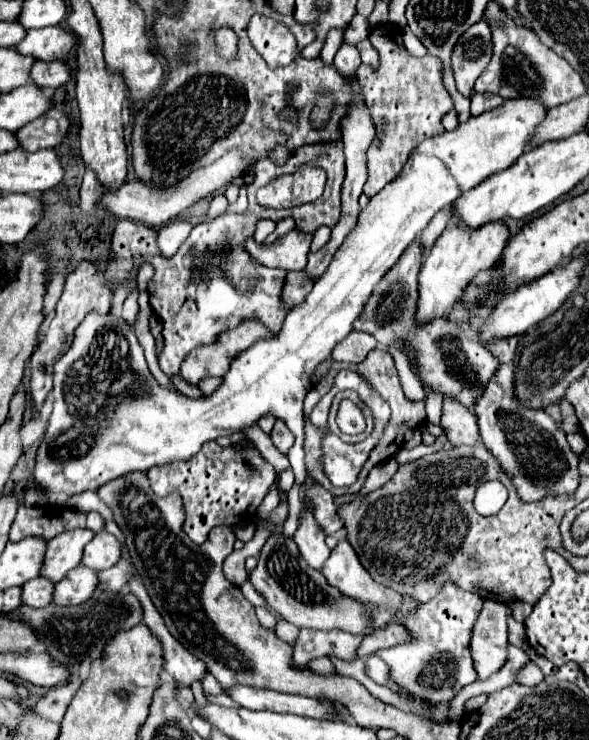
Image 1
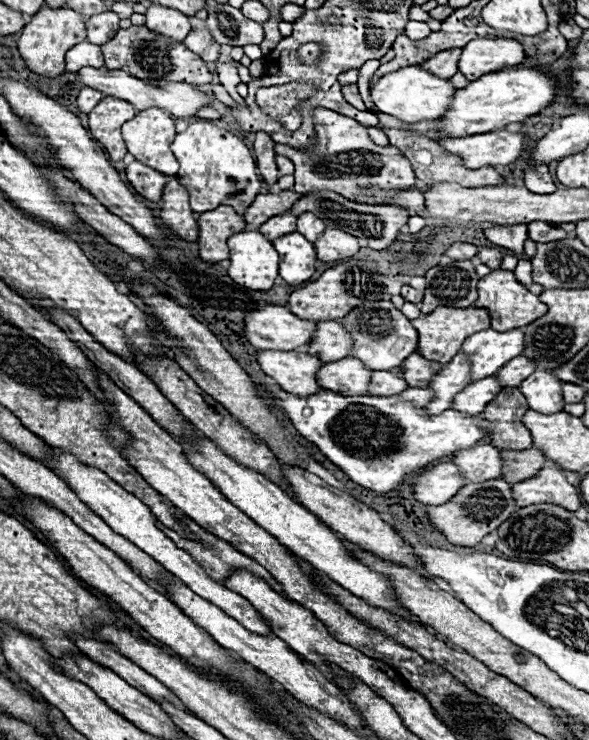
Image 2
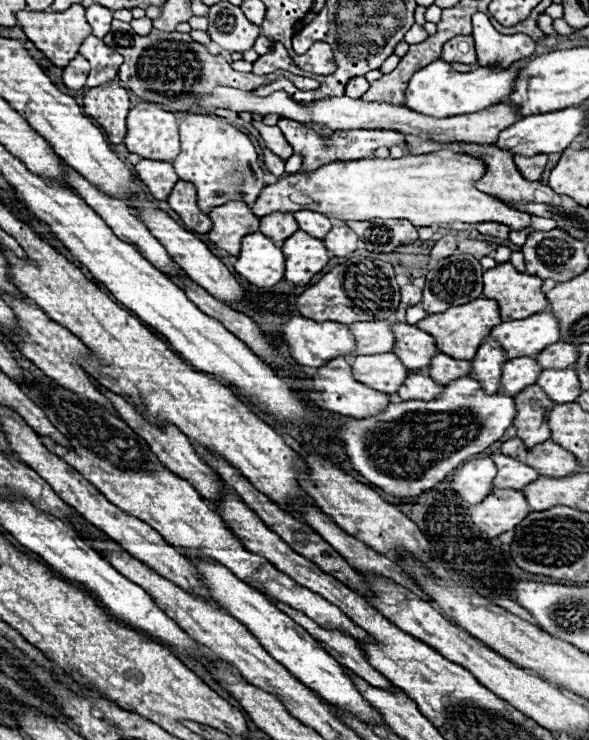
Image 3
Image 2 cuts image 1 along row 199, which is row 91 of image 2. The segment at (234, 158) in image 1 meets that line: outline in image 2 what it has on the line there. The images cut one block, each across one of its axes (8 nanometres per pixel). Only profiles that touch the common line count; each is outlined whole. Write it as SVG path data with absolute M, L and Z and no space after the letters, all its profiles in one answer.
M82 68L78 72L80 76L80 82L84 86L90 86L90 88L96 88L108 96L116 96L116 98L122 98L130 104L134 104L136 110L146 110L146 108L160 108L160 110L168 110L172 116L176 118L186 118L186 116L194 116L200 108L208 106L210 104L210 96L196 90L196 86L192 84L184 84L184 82L176 82L176 84L168 84L168 86L150 86L150 84L144 84L140 78L132 76L132 78L124 78L124 74L128 72L122 72L122 70L106 70L106 68Z

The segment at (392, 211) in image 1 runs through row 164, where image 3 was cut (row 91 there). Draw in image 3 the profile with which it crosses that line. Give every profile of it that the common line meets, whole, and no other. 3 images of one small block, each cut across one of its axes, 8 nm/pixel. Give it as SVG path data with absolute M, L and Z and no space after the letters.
M434 60L422 70L418 70L404 92L406 106L414 112L434 116L434 118L448 118L458 114L472 114L482 108L488 108L492 104L504 102L506 96L512 92L512 82L518 76L518 70L522 66L522 60L512 64L506 70L494 70L494 68L476 68L472 72L456 72L448 62Z

